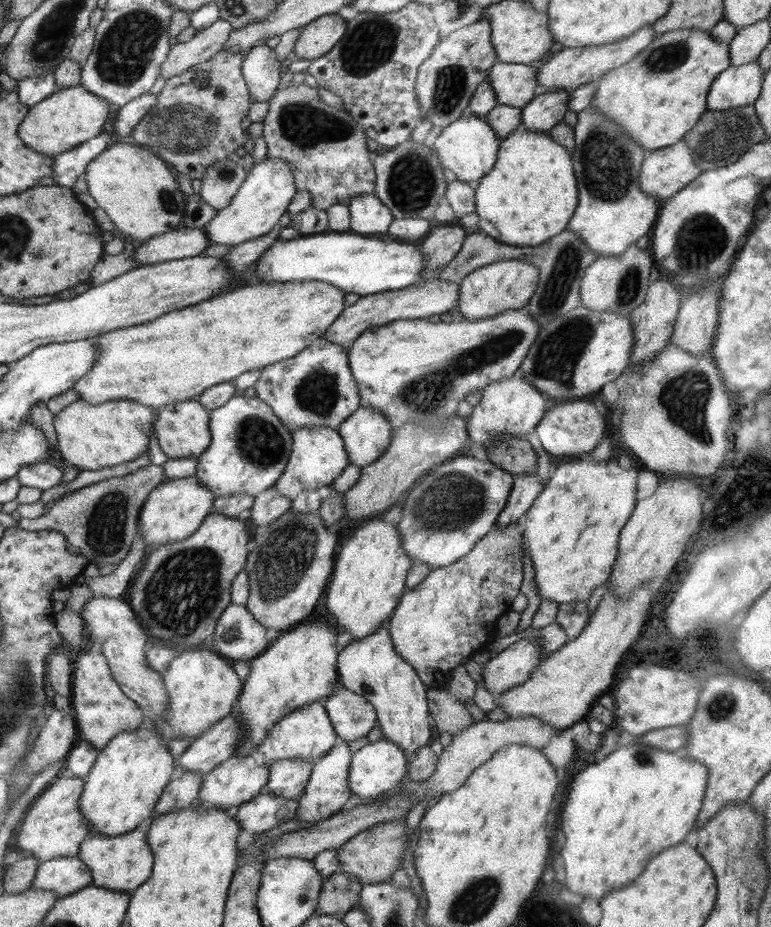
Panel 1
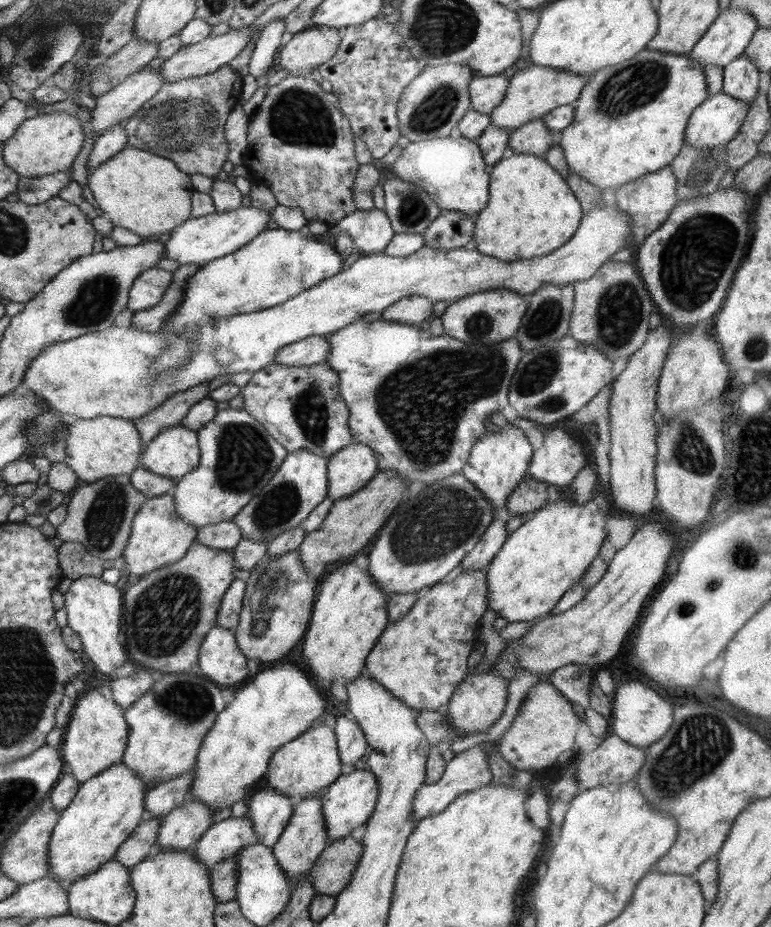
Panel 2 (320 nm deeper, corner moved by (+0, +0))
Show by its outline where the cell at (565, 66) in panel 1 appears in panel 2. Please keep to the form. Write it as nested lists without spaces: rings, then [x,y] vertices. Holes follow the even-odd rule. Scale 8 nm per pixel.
[[[532,64],[522,71],[518,70],[509,80],[503,101],[489,114],[491,124],[512,132],[528,121],[542,118],[558,106],[575,104],[575,100],[580,96],[580,91],[589,80],[590,76],[587,74],[582,76],[575,72],[538,64]]]

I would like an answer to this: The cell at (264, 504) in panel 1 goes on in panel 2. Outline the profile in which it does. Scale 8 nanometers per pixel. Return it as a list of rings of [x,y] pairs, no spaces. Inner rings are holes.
[[[243,536],[233,550],[214,550],[199,542],[192,543],[188,552],[178,561],[153,570],[134,585],[126,587],[123,595],[122,639],[128,660],[136,666],[163,673],[189,673],[195,670],[199,648],[206,633],[217,626],[216,618],[220,603],[234,578],[234,562],[240,570],[253,571],[260,560],[267,556],[268,542],[250,540]]]

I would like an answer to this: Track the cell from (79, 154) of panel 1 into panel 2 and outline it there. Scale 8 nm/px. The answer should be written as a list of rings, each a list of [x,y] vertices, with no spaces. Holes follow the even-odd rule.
[[[67,168],[54,174],[19,178],[17,184],[18,200],[26,204],[40,204],[58,195],[60,190],[72,181],[72,169]]]

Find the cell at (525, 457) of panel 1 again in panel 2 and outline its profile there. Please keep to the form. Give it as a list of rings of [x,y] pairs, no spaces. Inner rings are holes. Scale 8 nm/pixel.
[[[524,474],[524,479],[509,494],[505,506],[510,516],[531,516],[548,503],[548,491],[545,482],[538,482],[532,476]]]

